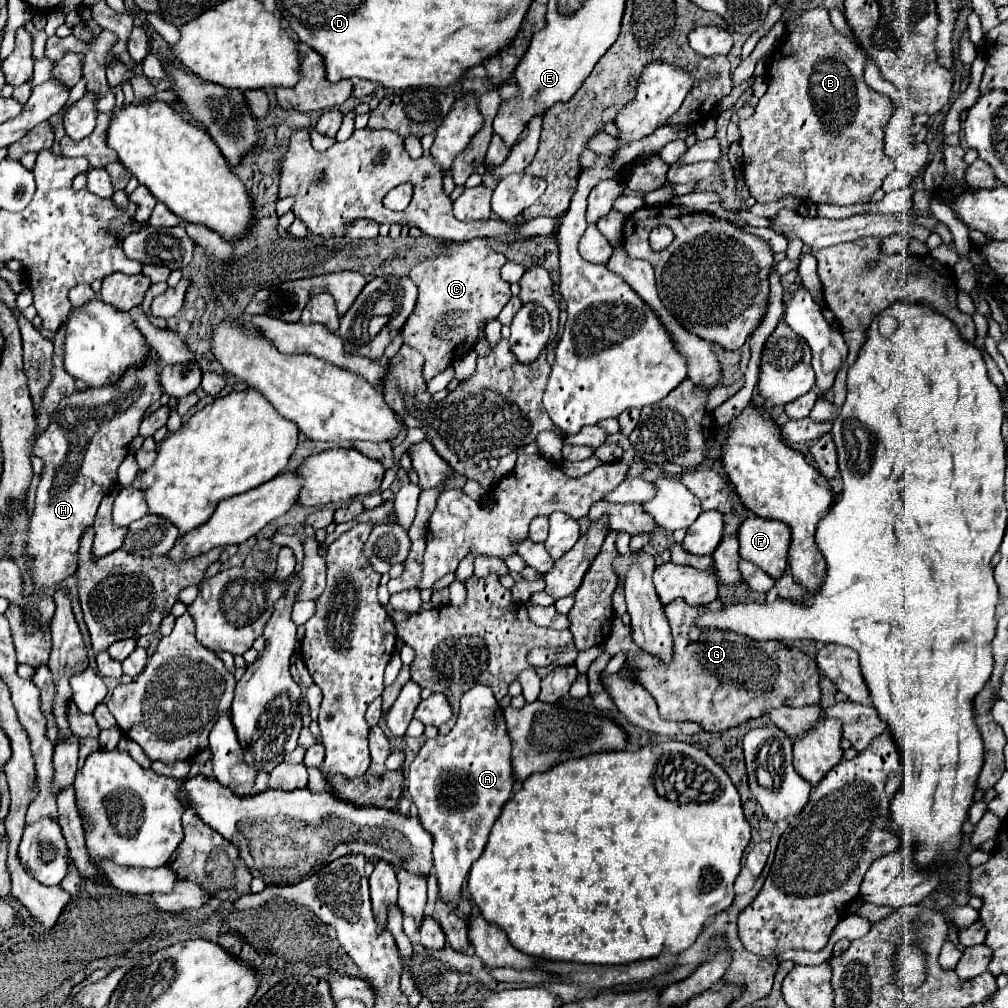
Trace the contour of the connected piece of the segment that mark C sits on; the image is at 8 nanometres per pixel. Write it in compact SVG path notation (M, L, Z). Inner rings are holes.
M476 238L464 244L452 244L448 254L428 258L408 272L408 278L418 286L420 296L402 336L404 344L416 348L424 356L426 382L442 372L452 358L477 343L480 318L494 320L510 300L510 284L500 278L500 268L504 264L504 254L494 252L484 238Z

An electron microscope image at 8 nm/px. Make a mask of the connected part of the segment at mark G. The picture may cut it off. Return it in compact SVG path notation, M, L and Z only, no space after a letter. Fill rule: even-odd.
M686 602L664 606L674 636L674 658L668 664L660 662L660 658L652 658L652 654L642 654L632 642L630 626L624 626L620 618L614 620L606 640L606 652L610 656L626 650L626 662L636 662L636 666L640 666L640 684L658 702L662 718L692 720L708 732L722 732L750 718L758 718L770 708L820 704L820 674L812 656L780 642L760 644L748 642L748 638L740 638L740 634L696 630L694 624L700 610L704 610L704 606L694 608Z

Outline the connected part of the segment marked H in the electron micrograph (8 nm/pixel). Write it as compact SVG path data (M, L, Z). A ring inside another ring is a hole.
M152 360L148 366L128 370L116 384L86 388L70 394L58 404L58 408L50 416L48 428L38 434L32 452L42 458L44 468L40 474L34 512L28 524L28 540L24 548L26 556L24 564L38 590L50 588L76 572L76 558L78 558L76 552L80 534L84 532L86 526L92 526L92 518L96 516L102 498L116 484L116 470L122 464L124 456L128 454L126 448L130 440L138 436L138 424L144 412L148 410L150 404L160 400L162 394L164 392L160 388L160 366L156 366L156 362Z

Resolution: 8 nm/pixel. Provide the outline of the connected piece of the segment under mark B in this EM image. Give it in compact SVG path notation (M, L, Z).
M810 10L804 12L800 18L786 22L788 26L788 34L784 44L778 48L776 54L772 54L774 62L770 64L770 78L768 78L768 90L766 94L758 100L756 104L756 112L748 118L742 120L740 132L740 146L742 146L742 172L744 172L744 180L750 188L750 194L756 198L756 202L776 202L784 196L794 196L794 198L802 198L802 200L810 200L812 204L838 204L838 206L848 206L848 204L864 204L870 200L870 196L882 186L882 180L894 170L894 162L884 154L884 126L888 124L888 120L894 114L894 106L892 100L876 90L872 90L866 82L864 82L864 66L866 66L866 54L846 36L842 36L830 22L828 10Z

